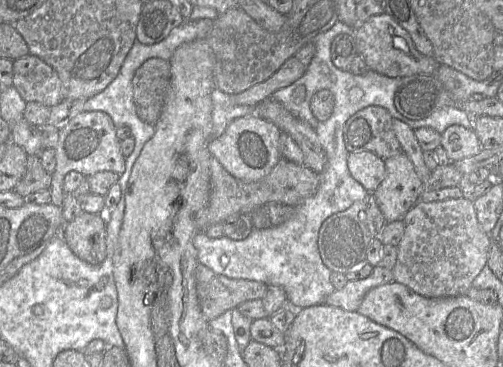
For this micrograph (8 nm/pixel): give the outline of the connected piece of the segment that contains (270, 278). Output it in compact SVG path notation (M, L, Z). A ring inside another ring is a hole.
M338 20L329 30L314 37L311 43L315 46L315 55L307 66L304 75L270 96L294 116L315 129L326 155L324 170L318 174L319 186L316 193L297 206L294 214L281 225L266 229L252 229L245 239L232 240L225 235L211 239L205 232L197 232L193 237L193 245L197 250L199 264L227 278L253 280L263 282L266 285L279 286L287 295L288 306L295 311L324 304L326 297L335 290L330 281L331 270L323 264L317 244L322 223L331 215L348 209L355 202L364 199L368 194L372 194L353 179L348 170L347 158L350 153L347 151L343 140L343 128L346 121L368 106L380 106L385 108L392 118L405 123L412 130L429 127L442 134L452 125L461 125L467 129L473 129L473 118L464 110L454 106L445 106L421 120L407 119L397 111L394 105L394 95L400 84L400 78L390 78L369 69L364 74L354 75L350 71L337 68L331 60L332 41L339 34L354 33L355 28ZM300 86L305 87L305 97L301 103L296 104L292 95ZM353 87L358 87L363 91L361 100L354 104L348 98L348 92ZM324 89L333 94L334 109L326 121L318 122L310 110L310 101L316 92Z

